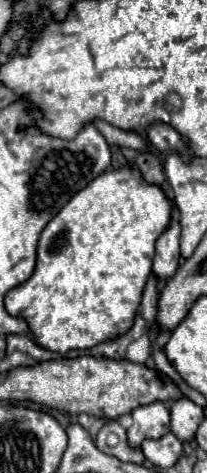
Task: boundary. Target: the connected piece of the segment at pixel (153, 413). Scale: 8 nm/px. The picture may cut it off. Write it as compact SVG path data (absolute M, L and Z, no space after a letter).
M153 402L139 406L131 412L133 426L127 430L129 444L139 448L145 438L161 438L169 432L169 406L165 402Z

